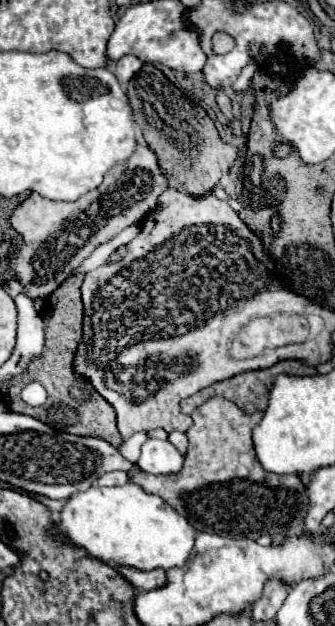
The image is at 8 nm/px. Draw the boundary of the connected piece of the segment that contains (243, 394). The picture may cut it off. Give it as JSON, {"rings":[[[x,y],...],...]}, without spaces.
{"rings":[[[282,360],[270,368],[262,368],[262,370],[248,370],[248,372],[242,372],[242,374],[236,374],[228,380],[222,380],[222,382],[216,382],[200,392],[196,392],[194,396],[182,400],[182,412],[184,414],[192,414],[200,404],[204,404],[208,398],[212,396],[222,396],[222,398],[228,398],[232,400],[240,410],[244,410],[246,414],[254,414],[254,412],[260,412],[266,408],[266,402],[268,402],[268,388],[272,386],[272,376],[280,374],[280,372],[288,372],[288,374],[314,374],[316,368],[314,366],[308,366],[304,360]]]}

